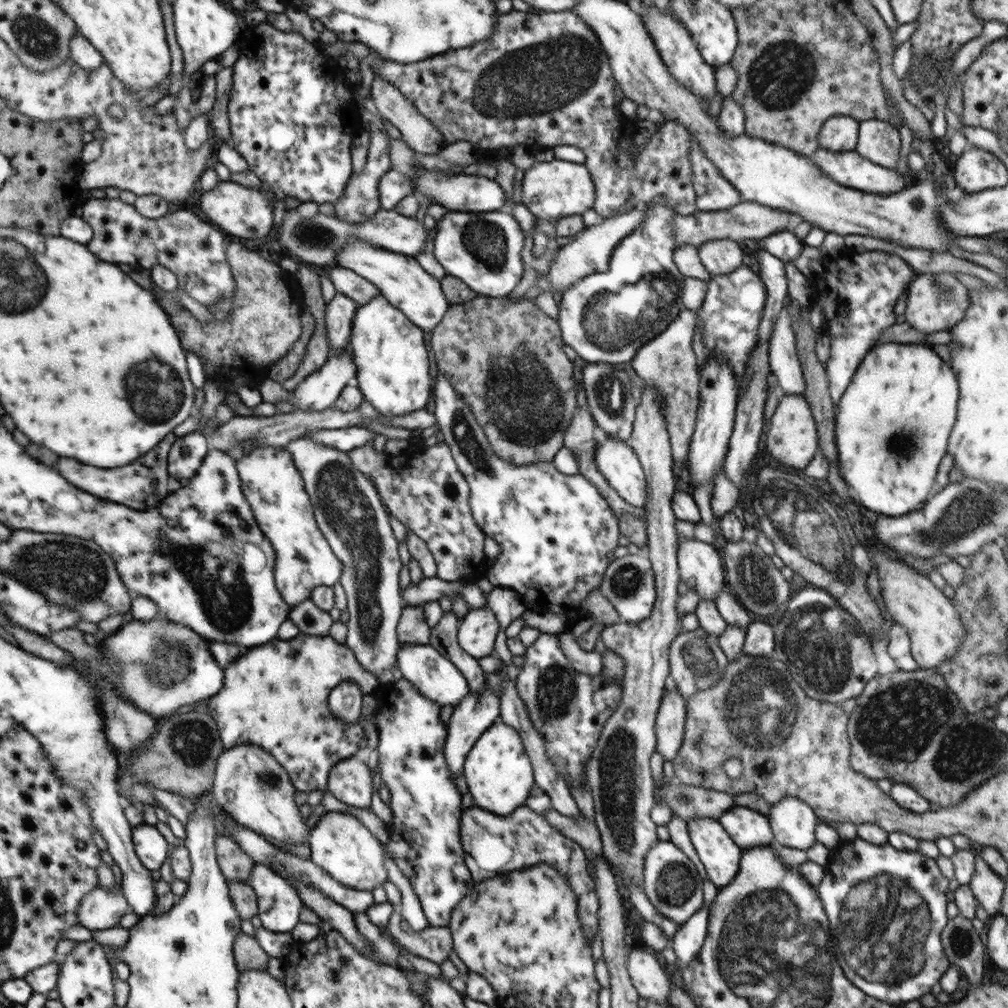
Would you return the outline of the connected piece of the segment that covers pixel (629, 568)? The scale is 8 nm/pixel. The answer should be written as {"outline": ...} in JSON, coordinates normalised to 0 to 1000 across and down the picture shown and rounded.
{"outline":[[[623,550],[610,555],[603,561],[595,578],[595,587],[612,605],[616,617],[635,617],[647,609],[652,593],[650,567],[644,554]]]}

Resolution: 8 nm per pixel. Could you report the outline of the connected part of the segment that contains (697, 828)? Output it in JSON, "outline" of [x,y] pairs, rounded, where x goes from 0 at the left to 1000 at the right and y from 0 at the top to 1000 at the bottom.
{"outline":[[[689,812],[682,814],[682,820],[704,874],[710,880],[724,877],[734,861],[738,843],[724,831],[712,813]]]}

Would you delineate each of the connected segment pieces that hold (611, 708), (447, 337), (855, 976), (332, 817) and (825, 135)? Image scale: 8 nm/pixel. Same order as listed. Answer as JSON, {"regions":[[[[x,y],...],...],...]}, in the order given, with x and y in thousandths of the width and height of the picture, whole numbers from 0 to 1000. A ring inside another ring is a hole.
{"regions":[[[[537,628],[534,634],[522,644],[520,653],[522,657],[516,663],[517,667],[513,673],[512,683],[516,692],[521,696],[526,714],[533,722],[532,724],[536,726],[543,742],[543,749],[553,767],[560,772],[562,778],[564,774],[567,780],[580,783],[578,778],[580,758],[593,739],[600,716],[610,708],[610,704],[616,697],[618,682],[608,675],[600,673],[598,667],[591,671],[585,671],[571,666],[555,640],[554,628]]],[[[473,292],[472,296],[457,303],[446,302],[430,328],[430,347],[438,364],[437,369],[445,375],[450,387],[470,410],[494,455],[506,461],[549,457],[559,442],[562,424],[565,423],[573,405],[568,359],[558,346],[560,339],[554,319],[535,307],[531,298]]],[[[853,830],[839,832],[829,841],[824,844],[824,848],[820,857],[816,860],[817,869],[813,877],[809,880],[813,890],[814,891],[820,912],[822,913],[822,926],[833,934],[835,941],[834,946],[830,946],[833,959],[839,968],[839,971],[849,980],[855,982],[860,988],[873,992],[877,995],[889,998],[897,998],[903,993],[911,993],[913,989],[924,985],[924,980],[927,976],[933,975],[935,967],[942,960],[944,956],[936,942],[934,926],[940,917],[940,908],[938,906],[938,897],[943,892],[943,887],[940,882],[939,872],[930,858],[930,852],[920,850],[909,843],[889,843],[886,839],[868,838],[864,835],[859,835]]],[[[327,805],[321,807],[307,827],[308,851],[341,879],[369,884],[385,874],[379,843],[381,838],[351,809]]],[[[835,114],[821,117],[812,134],[813,147],[825,151],[847,150],[851,141],[852,121]]]]}

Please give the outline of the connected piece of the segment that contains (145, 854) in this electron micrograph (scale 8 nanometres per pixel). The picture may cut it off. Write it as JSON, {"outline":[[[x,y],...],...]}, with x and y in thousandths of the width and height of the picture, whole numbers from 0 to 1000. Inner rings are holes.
{"outline":[[[142,815],[133,820],[132,832],[133,841],[140,856],[147,863],[157,864],[157,861],[163,857],[165,845],[167,845],[167,837],[161,831],[161,827],[155,825],[153,818]]]}

